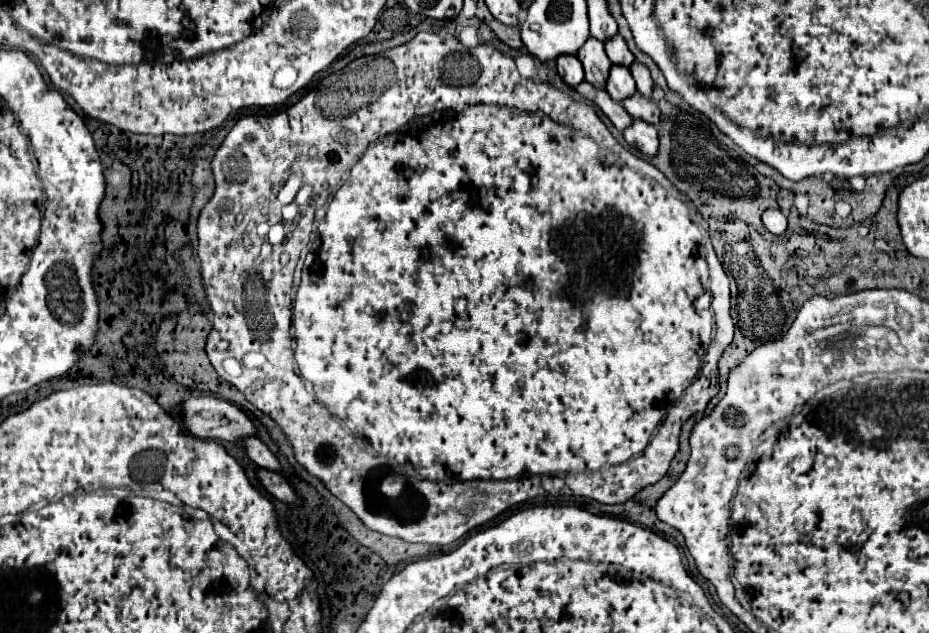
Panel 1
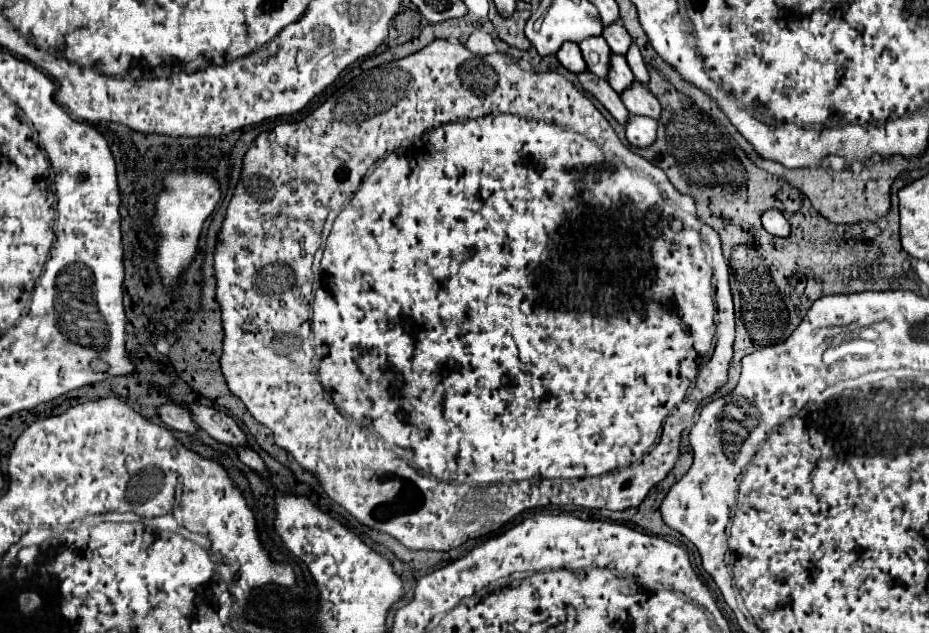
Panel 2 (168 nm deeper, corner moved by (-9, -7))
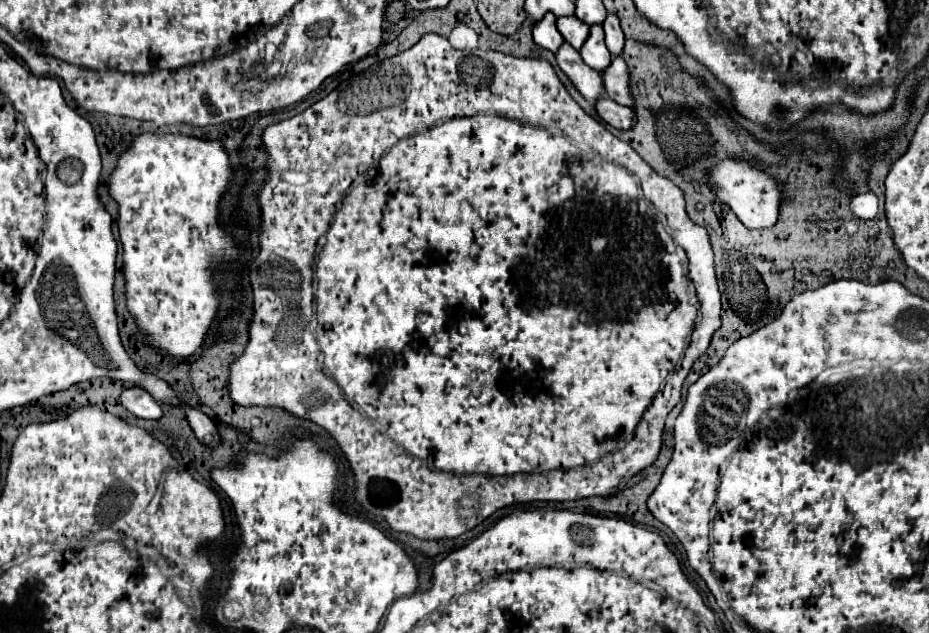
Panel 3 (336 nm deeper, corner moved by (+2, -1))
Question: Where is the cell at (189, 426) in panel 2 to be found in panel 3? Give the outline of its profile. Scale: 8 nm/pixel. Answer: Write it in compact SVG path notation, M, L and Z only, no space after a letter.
M138 386L124 388L122 394L120 394L120 404L122 404L128 412L132 412L136 418L158 420L158 418L162 416L160 404L158 404L150 394L146 394L144 388L138 388Z

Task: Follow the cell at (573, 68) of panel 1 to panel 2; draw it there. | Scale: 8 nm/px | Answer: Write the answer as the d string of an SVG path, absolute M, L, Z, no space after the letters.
M567 42L567 44L561 46L561 50L557 52L557 60L573 74L581 74L581 72L587 70L583 54L579 52L579 46L573 44L573 42Z

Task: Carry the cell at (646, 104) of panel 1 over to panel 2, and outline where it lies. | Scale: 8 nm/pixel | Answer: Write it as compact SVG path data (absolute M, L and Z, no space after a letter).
M633 82L633 86L621 94L621 100L623 100L625 108L635 116L649 116L655 120L659 120L659 116L661 116L659 100L649 92L647 86L643 86L639 82Z

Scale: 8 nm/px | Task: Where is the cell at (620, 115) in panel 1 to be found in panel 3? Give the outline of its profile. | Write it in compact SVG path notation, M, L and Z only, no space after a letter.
M564 42L560 46L560 50L556 52L556 62L560 66L560 70L570 78L570 82L576 86L576 90L588 100L588 102L596 102L598 98L604 96L604 86L602 86L602 76L600 72L592 70L582 58L580 52L574 50L568 42Z

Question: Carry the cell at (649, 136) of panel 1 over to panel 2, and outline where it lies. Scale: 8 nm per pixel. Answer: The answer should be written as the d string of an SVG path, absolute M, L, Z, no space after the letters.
M631 116L631 120L625 126L629 144L639 146L639 148L651 146L657 136L657 126L659 124L647 116Z

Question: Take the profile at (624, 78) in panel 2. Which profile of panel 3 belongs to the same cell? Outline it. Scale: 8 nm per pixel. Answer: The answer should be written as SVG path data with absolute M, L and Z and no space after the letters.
M590 26L590 36L584 42L584 46L580 48L580 54L582 54L582 60L590 68L594 68L598 72L602 72L610 64L612 54L608 52L608 48L604 44L604 30L602 30L602 26Z

